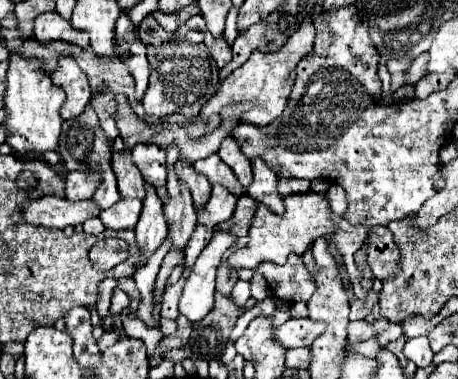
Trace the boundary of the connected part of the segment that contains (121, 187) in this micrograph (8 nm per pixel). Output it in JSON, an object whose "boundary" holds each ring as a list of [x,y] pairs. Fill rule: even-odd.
{"boundary":[[[118,137],[114,141],[112,149],[112,169],[118,179],[118,191],[122,197],[138,197],[144,199],[144,179],[140,177],[140,171],[136,169],[132,161],[130,149],[124,145],[124,141]]]}

